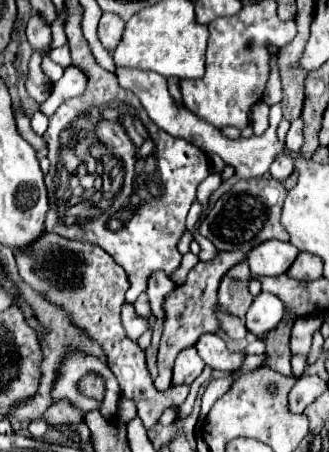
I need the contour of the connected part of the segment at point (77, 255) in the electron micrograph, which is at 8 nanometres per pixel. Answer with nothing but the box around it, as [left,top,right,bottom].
[16,232,188,432]

